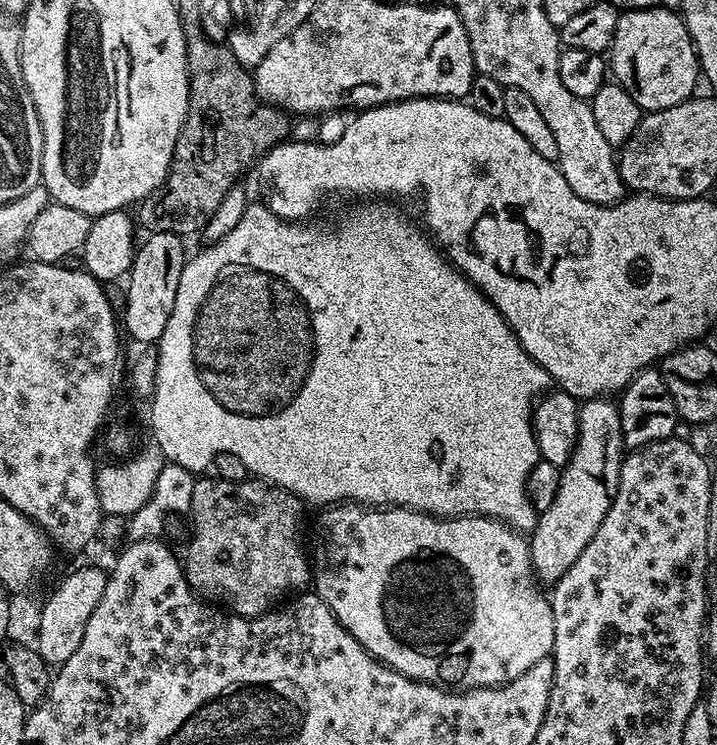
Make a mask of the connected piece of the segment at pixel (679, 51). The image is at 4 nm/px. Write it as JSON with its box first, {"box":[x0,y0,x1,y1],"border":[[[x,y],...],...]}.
{"box":[606,6,701,113],"border":[[[657,6],[655,8],[630,8],[620,12],[618,26],[614,26],[612,46],[606,53],[606,64],[610,69],[610,76],[615,83],[621,84],[634,98],[640,107],[641,113],[666,110],[670,106],[678,106],[682,102],[693,99],[696,88],[696,79],[701,79],[699,58],[696,47],[684,25],[684,17],[679,11],[671,12],[668,8]]]}

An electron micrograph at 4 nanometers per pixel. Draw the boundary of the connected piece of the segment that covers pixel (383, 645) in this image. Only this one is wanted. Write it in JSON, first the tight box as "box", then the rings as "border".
{"box":[310,502,554,690],"border":[[[355,502],[329,504],[317,512],[320,513],[312,524],[312,544],[310,540],[311,587],[315,595],[320,596],[322,602],[326,602],[336,621],[375,660],[381,660],[387,668],[393,668],[398,674],[411,680],[421,680],[423,684],[447,686],[452,690],[497,688],[500,684],[509,684],[511,680],[518,678],[518,674],[526,674],[526,670],[530,670],[534,662],[542,662],[542,658],[551,656],[554,646],[554,614],[551,599],[532,571],[529,541],[503,520],[471,514],[437,518],[426,512],[416,512],[412,508],[365,506]]]}

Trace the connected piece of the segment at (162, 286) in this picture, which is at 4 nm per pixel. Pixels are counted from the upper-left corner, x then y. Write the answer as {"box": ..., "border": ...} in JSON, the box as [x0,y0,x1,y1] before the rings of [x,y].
{"box":[122,232,186,346],"border":[[[153,232],[145,237],[136,249],[132,269],[126,277],[128,297],[122,311],[122,328],[140,346],[152,346],[160,341],[166,322],[170,322],[170,310],[174,310],[174,298],[178,298],[178,278],[182,278],[186,255],[185,241],[172,232]]]}

